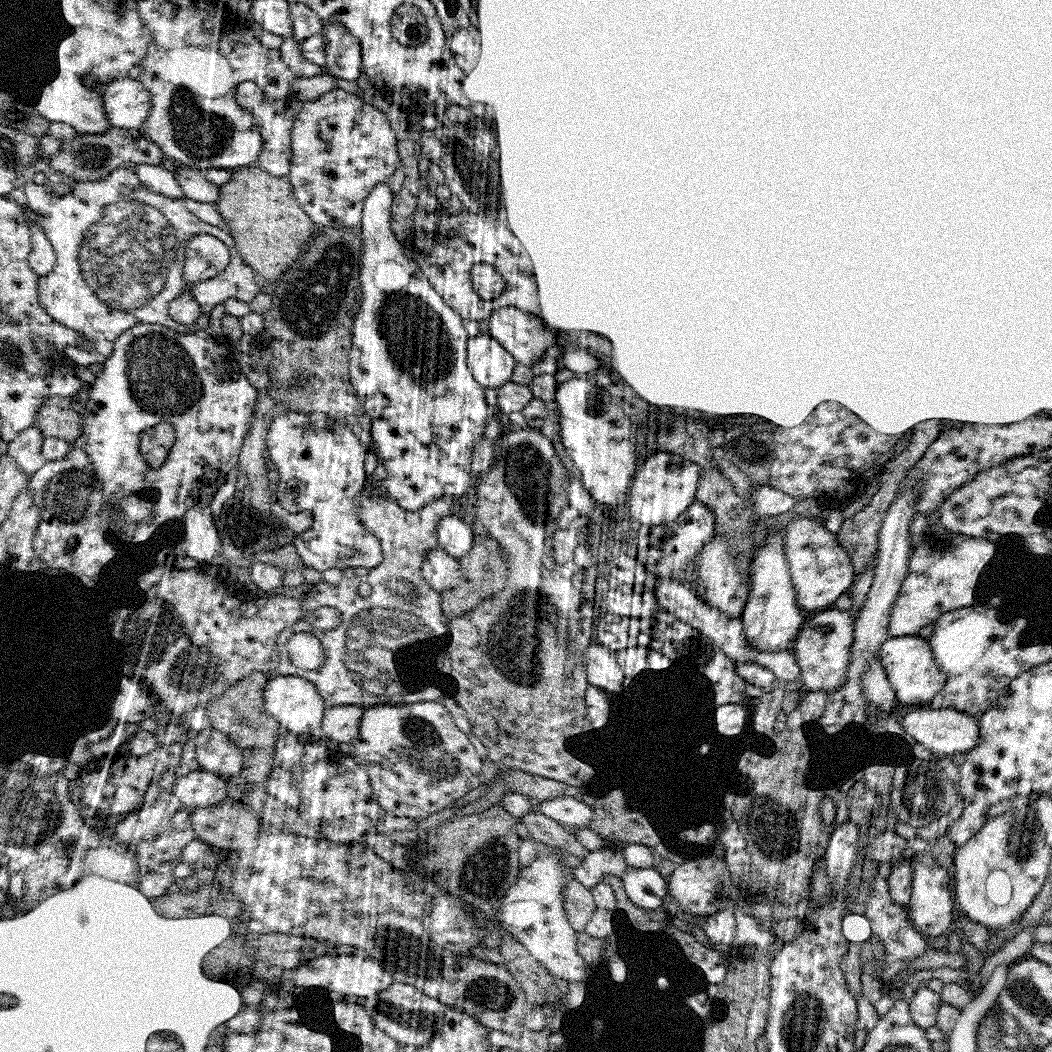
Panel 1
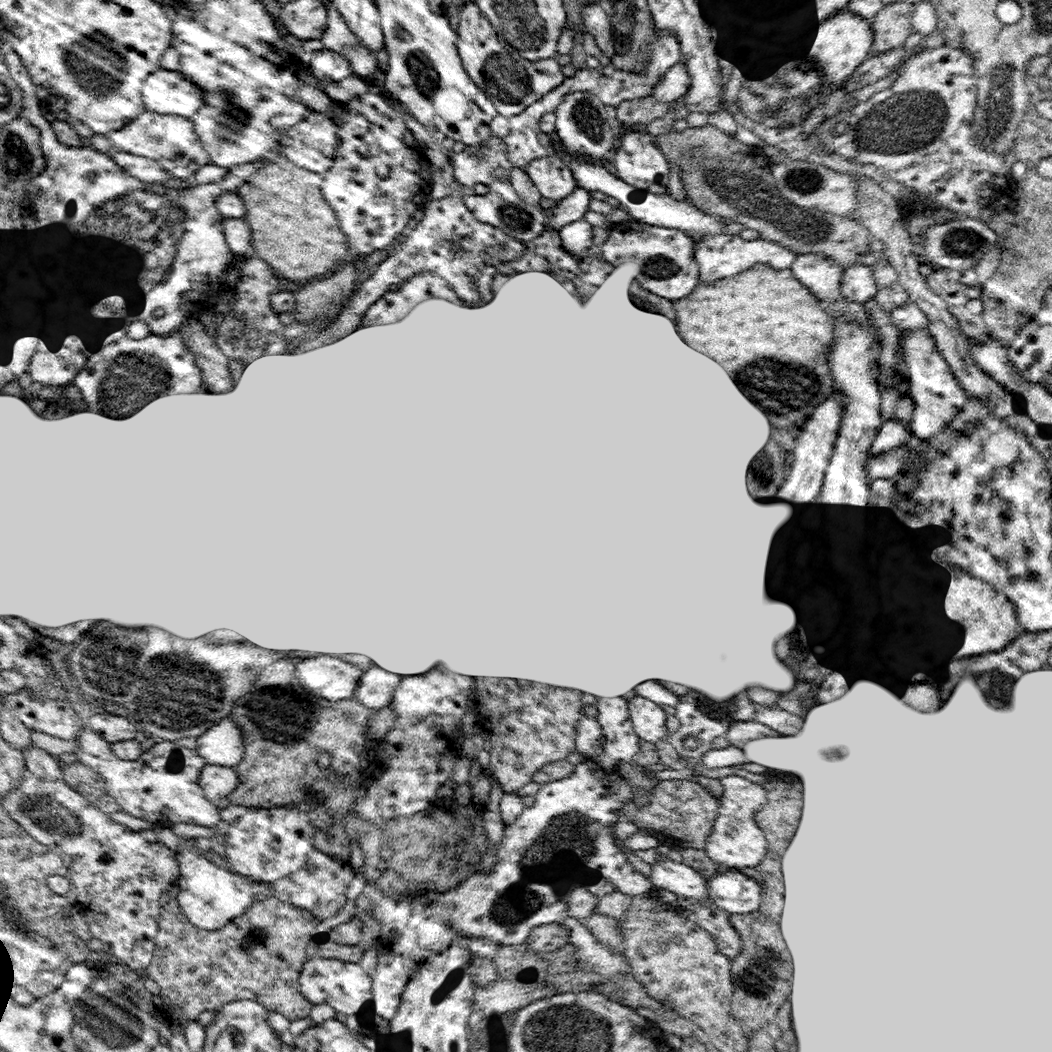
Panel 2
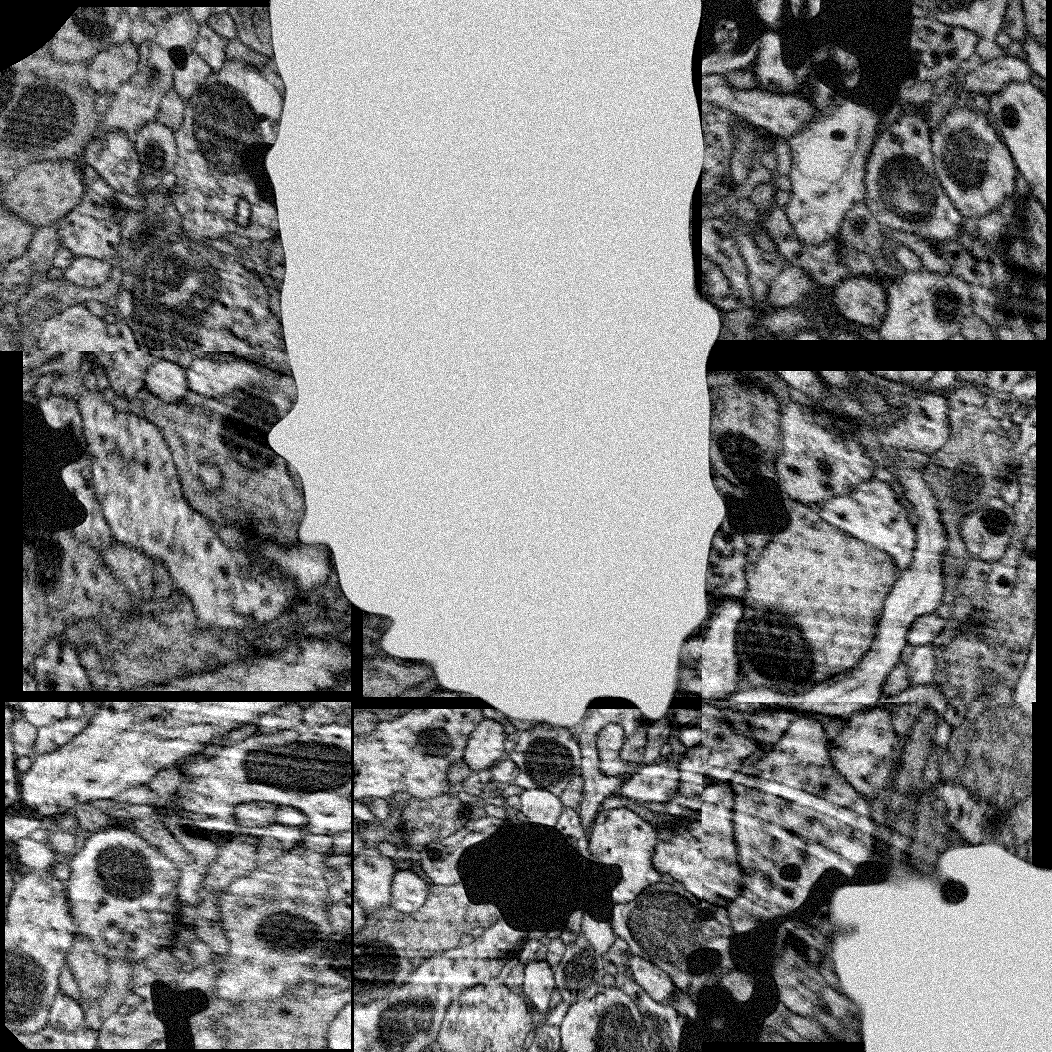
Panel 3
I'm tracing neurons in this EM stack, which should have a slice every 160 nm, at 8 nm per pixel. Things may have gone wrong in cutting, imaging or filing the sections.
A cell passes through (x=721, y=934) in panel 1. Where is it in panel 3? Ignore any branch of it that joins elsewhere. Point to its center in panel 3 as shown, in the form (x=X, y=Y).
(x=409, y=893)

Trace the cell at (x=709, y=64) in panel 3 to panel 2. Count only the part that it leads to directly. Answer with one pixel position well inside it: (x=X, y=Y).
(x=327, y=66)

